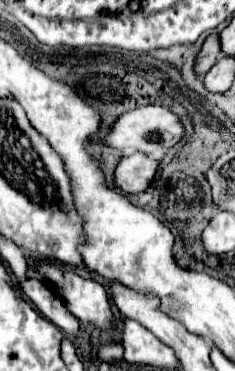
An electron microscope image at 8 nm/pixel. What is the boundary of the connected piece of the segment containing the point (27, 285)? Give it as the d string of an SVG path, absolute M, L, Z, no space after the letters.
M18 280L18 286L22 294L36 304L42 316L46 316L50 322L54 322L66 336L74 338L78 334L78 318L70 314L64 306L64 302L54 294L54 290L38 280Z

